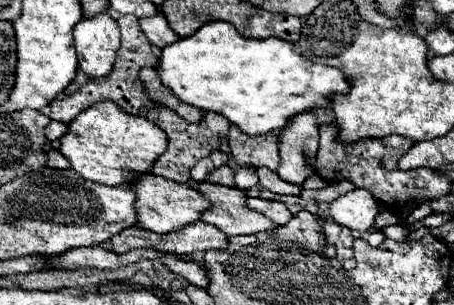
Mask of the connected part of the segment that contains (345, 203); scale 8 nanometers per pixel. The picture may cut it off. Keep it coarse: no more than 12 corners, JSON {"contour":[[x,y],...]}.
{"contour":[[356,188],[330,204],[330,216],[358,232],[374,226],[378,206]]}

